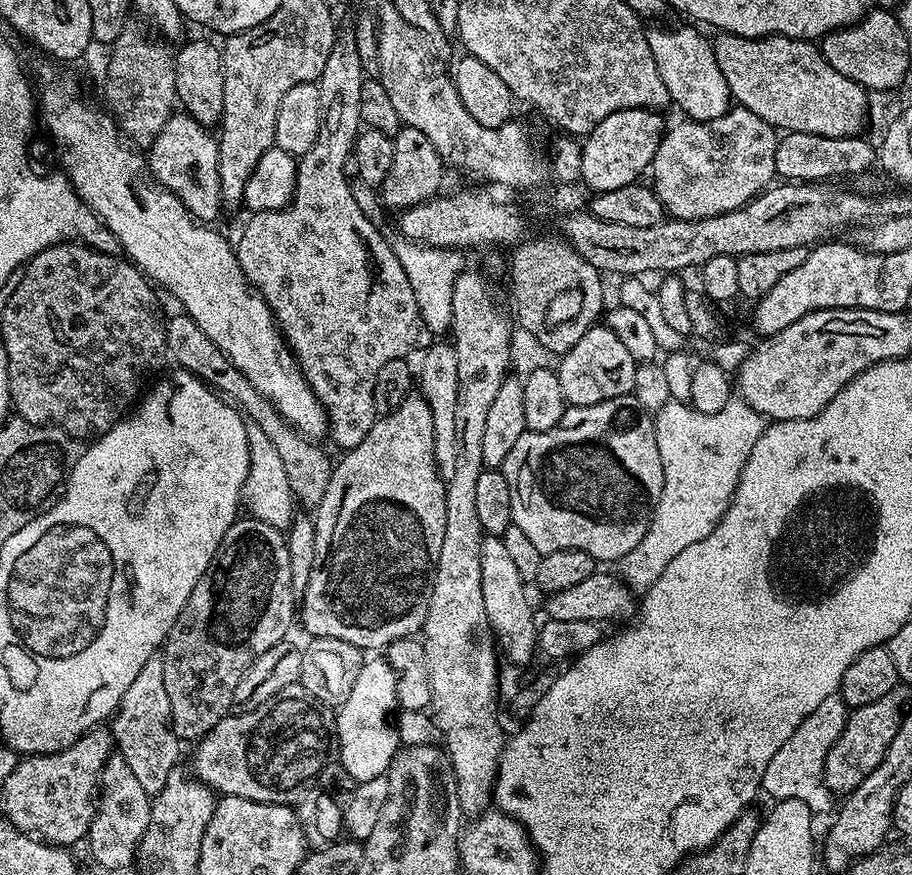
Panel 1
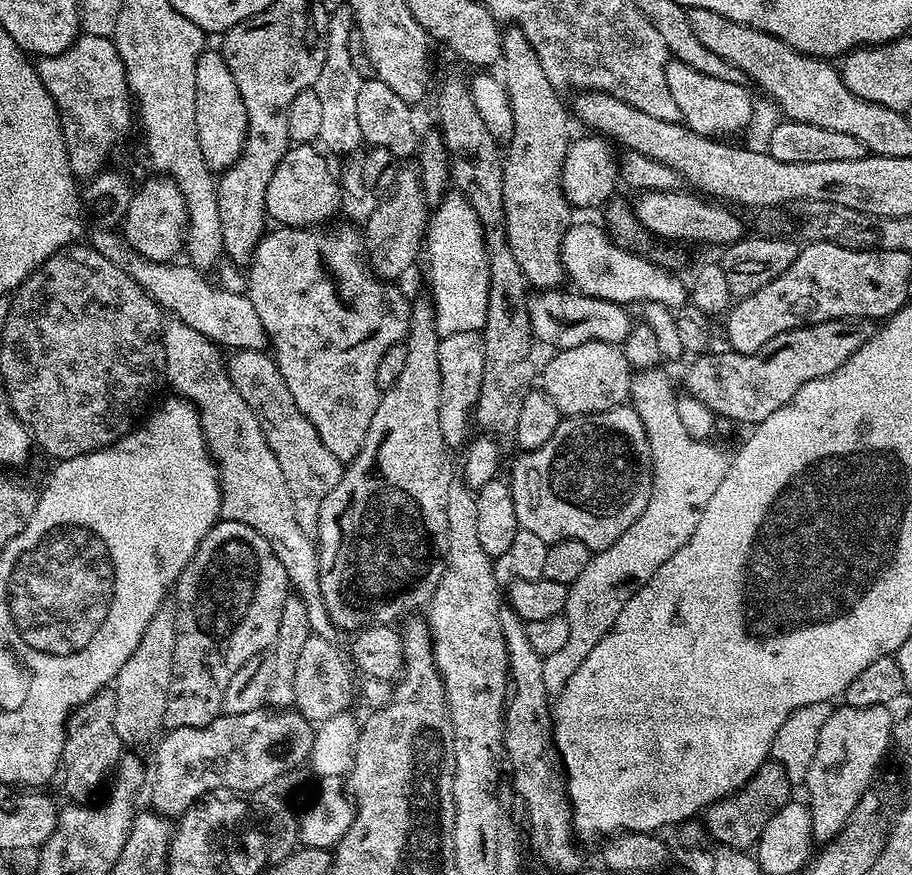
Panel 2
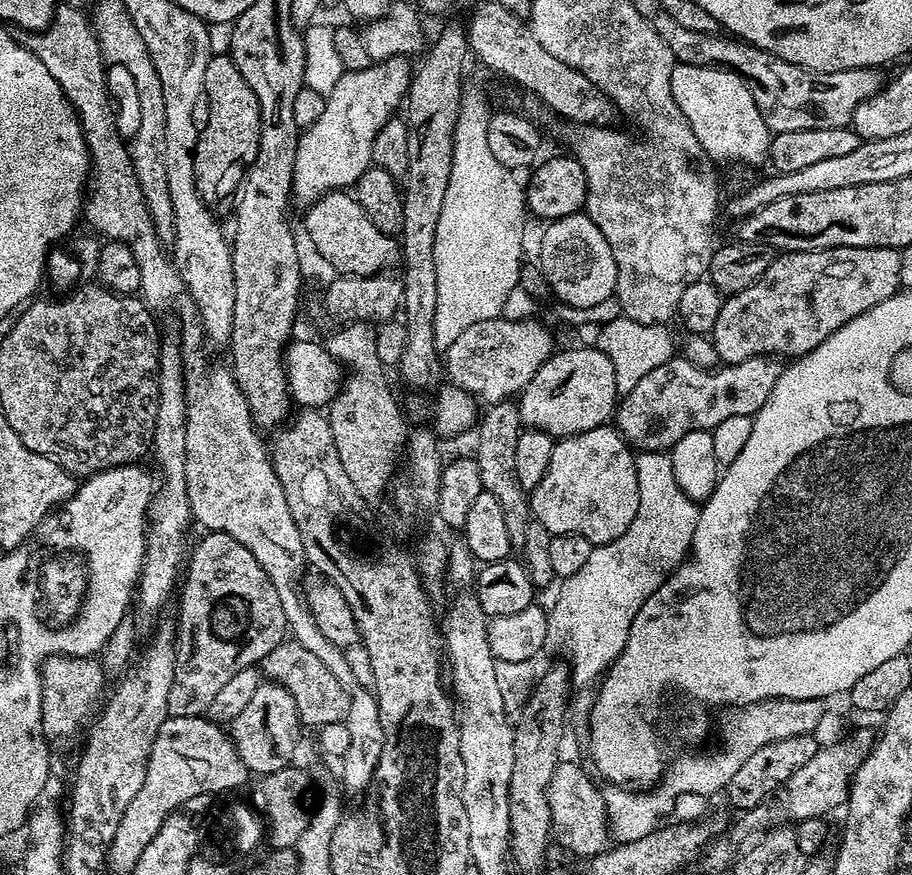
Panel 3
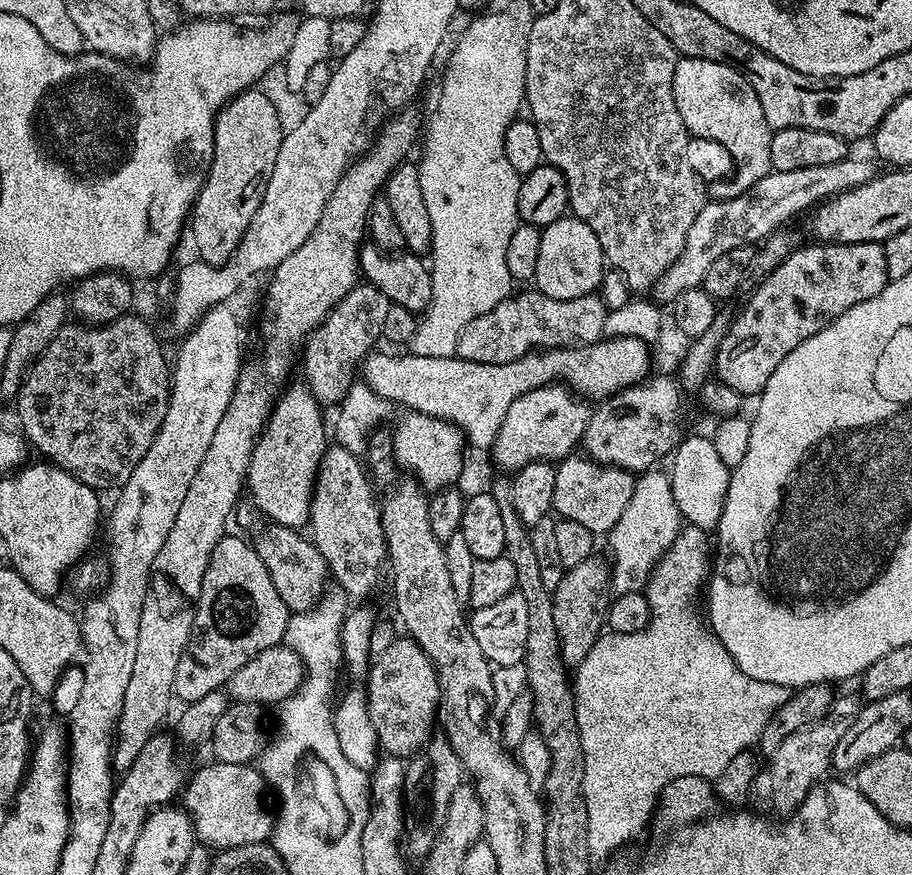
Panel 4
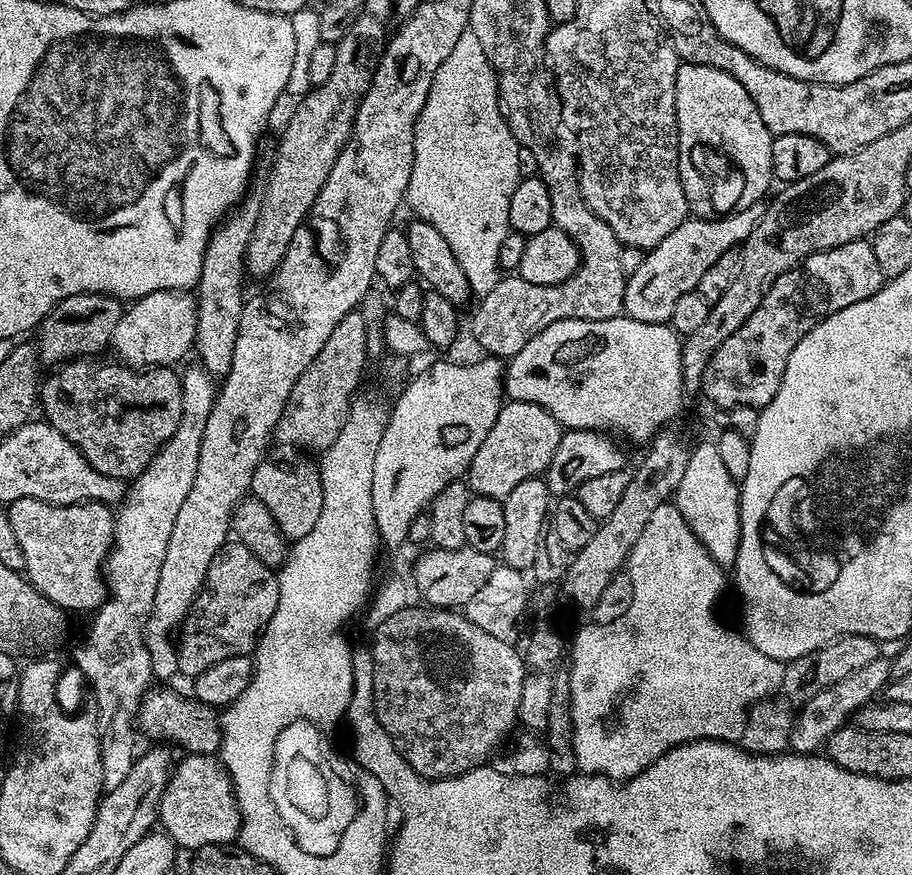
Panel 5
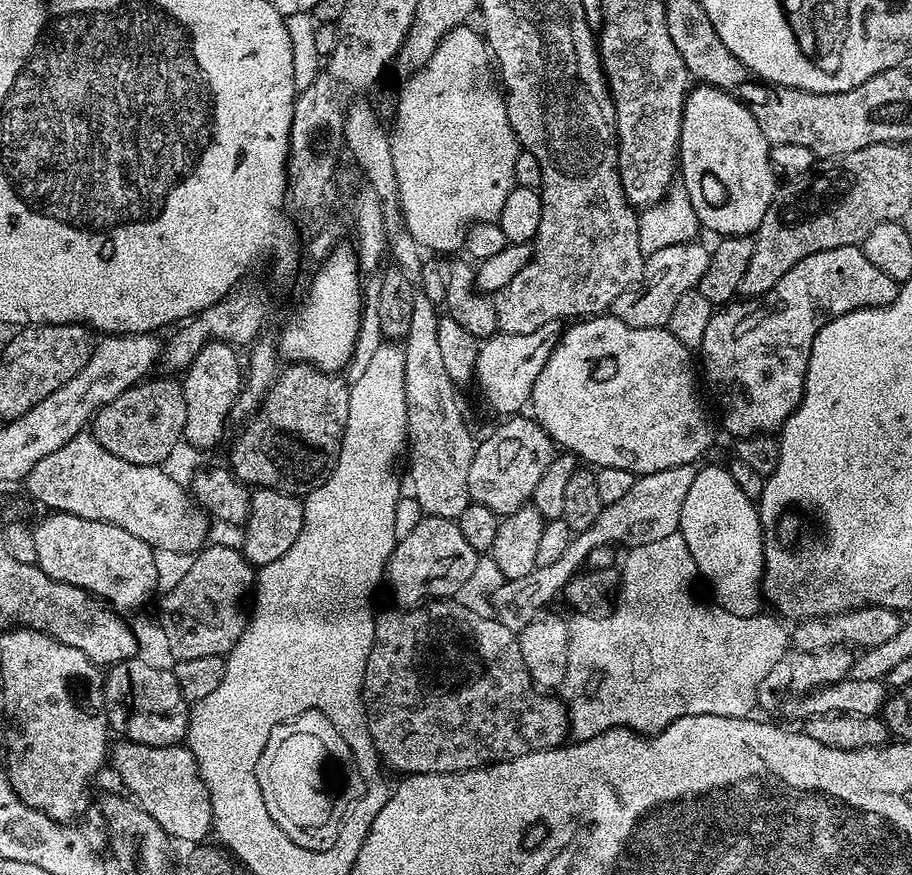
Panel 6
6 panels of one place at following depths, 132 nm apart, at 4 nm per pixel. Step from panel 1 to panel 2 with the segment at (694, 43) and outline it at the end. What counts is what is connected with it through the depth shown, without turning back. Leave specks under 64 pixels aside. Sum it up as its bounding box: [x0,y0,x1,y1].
[666,59,752,138]

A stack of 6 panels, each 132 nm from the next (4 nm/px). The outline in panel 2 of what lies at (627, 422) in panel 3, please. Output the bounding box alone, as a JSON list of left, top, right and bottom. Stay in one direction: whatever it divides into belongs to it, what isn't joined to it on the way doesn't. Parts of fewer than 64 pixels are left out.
[684,320,874,426]

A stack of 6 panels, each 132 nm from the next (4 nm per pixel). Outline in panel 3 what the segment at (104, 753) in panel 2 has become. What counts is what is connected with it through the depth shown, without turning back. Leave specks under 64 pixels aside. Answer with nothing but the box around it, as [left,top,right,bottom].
[40,654,106,749]

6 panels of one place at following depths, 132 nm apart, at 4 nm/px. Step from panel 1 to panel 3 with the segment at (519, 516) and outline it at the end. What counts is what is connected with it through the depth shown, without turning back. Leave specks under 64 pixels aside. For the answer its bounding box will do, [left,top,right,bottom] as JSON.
[530,426,638,544]

